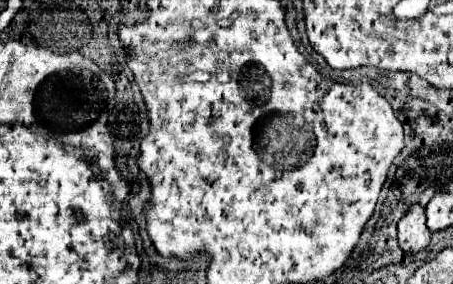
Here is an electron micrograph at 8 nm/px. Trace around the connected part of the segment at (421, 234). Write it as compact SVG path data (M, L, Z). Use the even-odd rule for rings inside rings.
M413 205L407 215L399 221L399 245L407 255L415 255L429 245L431 231L425 225L425 211Z

